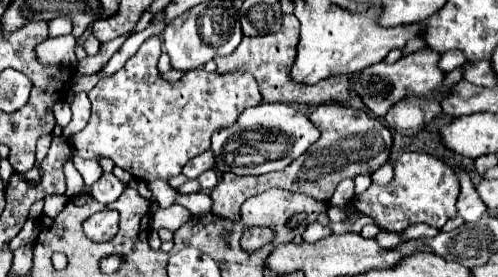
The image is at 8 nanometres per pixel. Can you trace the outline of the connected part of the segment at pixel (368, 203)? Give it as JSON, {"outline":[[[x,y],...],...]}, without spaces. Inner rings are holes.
{"outline":[[[403,152],[393,164],[393,180],[387,186],[371,184],[363,194],[351,198],[351,208],[355,208],[357,212],[361,212],[365,216],[371,216],[377,226],[381,226],[389,232],[403,232],[407,226],[419,224],[419,222],[429,224],[433,228],[441,228],[449,218],[457,216],[457,210],[455,210],[457,196],[459,196],[459,178],[451,166],[447,166],[443,160],[423,154],[423,152]]]}

